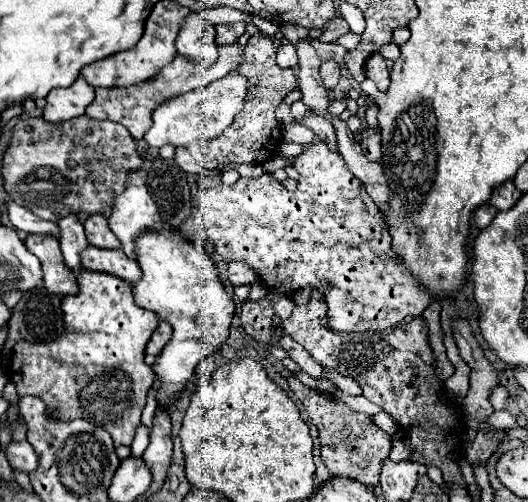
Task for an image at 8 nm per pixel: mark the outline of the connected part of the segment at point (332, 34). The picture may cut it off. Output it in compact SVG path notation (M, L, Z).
M334 17L329 26L323 30L323 34L319 36L321 42L335 42L339 36L343 36L349 32L349 24L341 17Z

